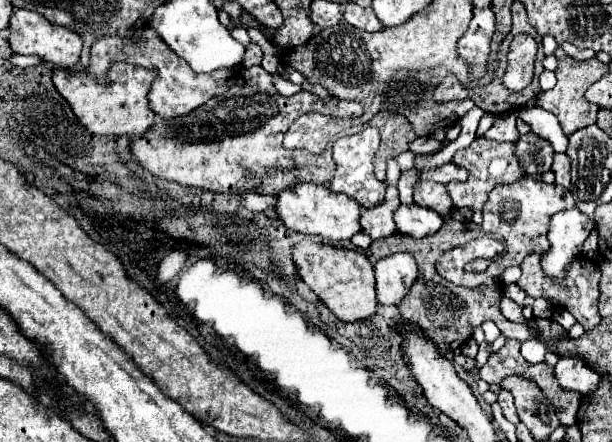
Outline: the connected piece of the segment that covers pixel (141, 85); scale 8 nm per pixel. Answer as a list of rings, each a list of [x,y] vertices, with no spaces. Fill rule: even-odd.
[[[118,63],[118,79],[110,85],[94,81],[86,71],[70,69],[56,69],[52,81],[58,87],[58,93],[70,103],[80,123],[94,135],[142,135],[154,125],[154,111],[148,107],[148,91],[154,73],[144,67]]]

